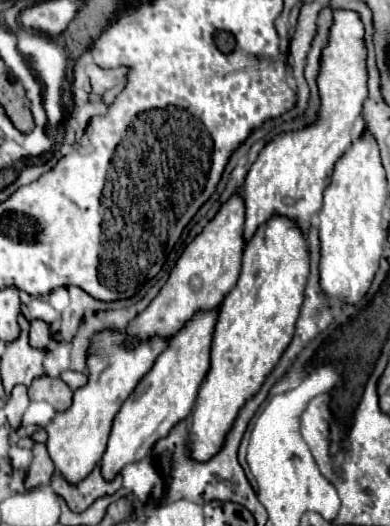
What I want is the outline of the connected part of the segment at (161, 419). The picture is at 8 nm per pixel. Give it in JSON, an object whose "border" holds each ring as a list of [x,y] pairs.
{"border":[[[199,311],[169,341],[167,349],[157,357],[151,371],[139,381],[135,391],[121,405],[119,413],[113,419],[109,443],[101,459],[101,475],[105,481],[113,481],[121,473],[123,465],[145,459],[151,453],[157,439],[169,435],[169,431],[177,423],[189,417],[197,397],[197,389],[209,371],[209,349],[211,349],[215,319],[217,311]]]}

